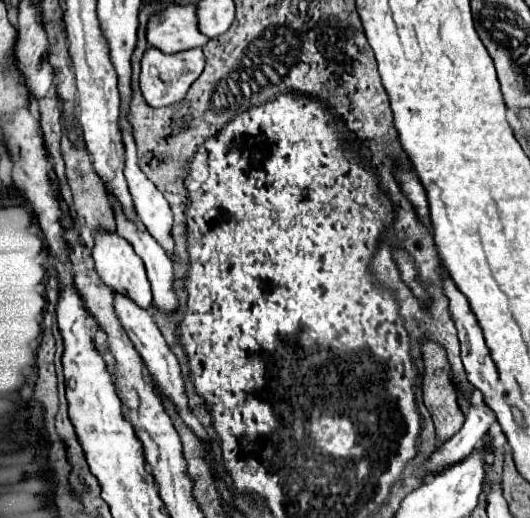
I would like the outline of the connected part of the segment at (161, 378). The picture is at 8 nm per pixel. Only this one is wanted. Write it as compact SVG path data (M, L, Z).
M112 290L112 296L114 296L114 312L116 312L122 328L126 330L128 338L132 340L132 344L138 348L138 352L140 352L146 368L150 370L150 374L152 374L152 378L154 378L154 382L160 386L162 394L166 394L166 396L176 404L182 420L194 430L194 434L200 436L200 438L206 438L206 432L204 432L202 424L200 424L200 422L190 414L190 410L188 410L188 398L186 398L186 392L184 392L184 380L182 380L182 374L180 374L180 364L178 364L176 356L170 352L170 348L168 348L166 340L162 338L158 326L154 324L152 314L150 314L148 310L140 308L140 306L136 306L136 302L128 300L126 296L120 296L116 290Z

